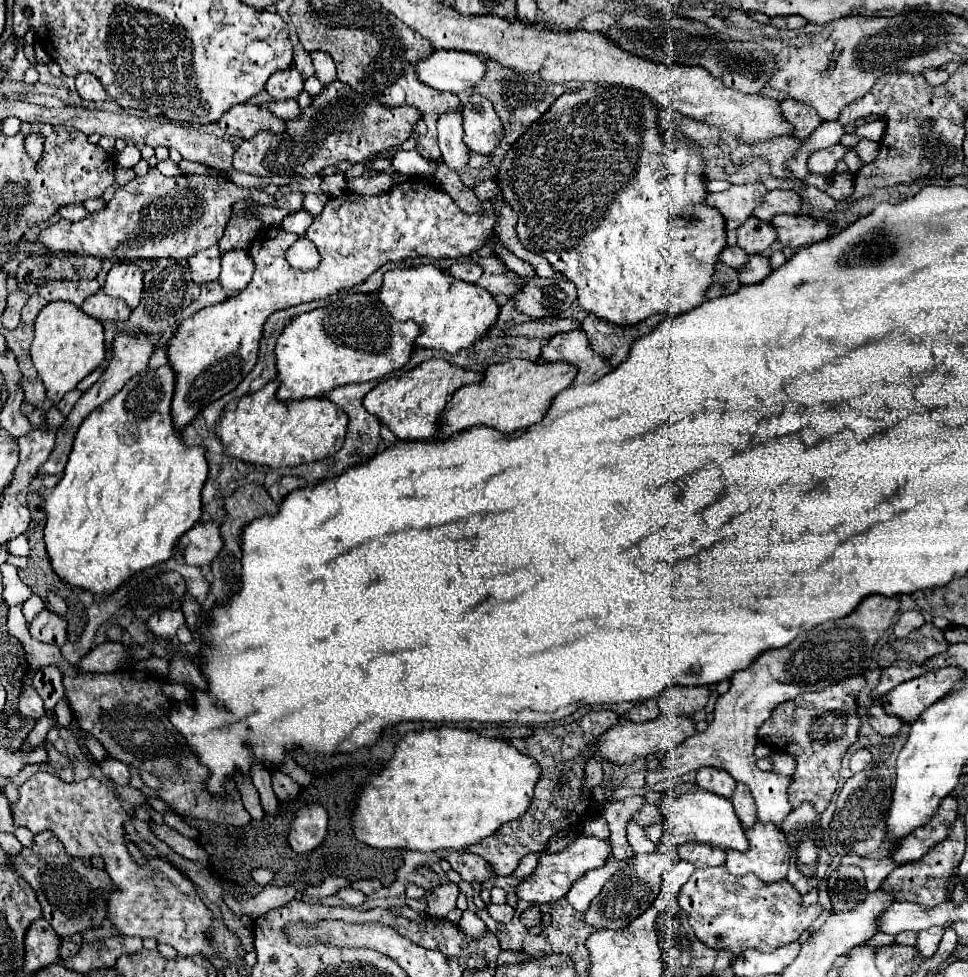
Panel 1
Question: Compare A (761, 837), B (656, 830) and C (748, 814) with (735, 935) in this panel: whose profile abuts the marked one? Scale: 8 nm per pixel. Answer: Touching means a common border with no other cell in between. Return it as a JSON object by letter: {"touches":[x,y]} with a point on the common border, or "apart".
{"A":{"touches":[752,874]},"B":"apart","C":"apart"}

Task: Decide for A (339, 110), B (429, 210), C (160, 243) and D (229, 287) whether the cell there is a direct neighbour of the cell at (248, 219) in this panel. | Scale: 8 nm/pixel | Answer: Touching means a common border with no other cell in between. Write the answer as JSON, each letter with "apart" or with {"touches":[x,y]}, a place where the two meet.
{"A":"apart","B":{"touches":[253,238]},"C":{"touches":[231,213]},"D":{"touches":[234,249]}}

